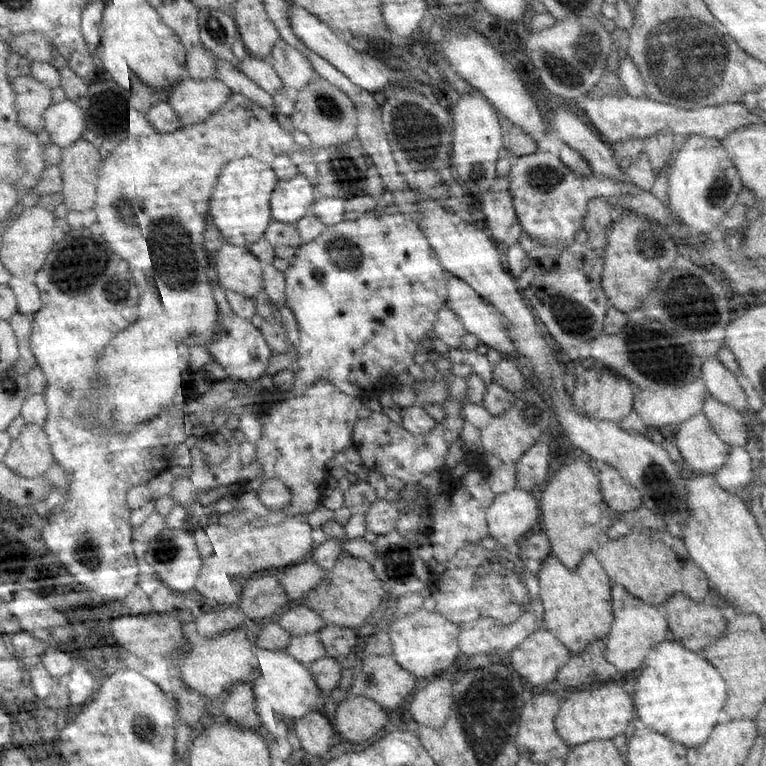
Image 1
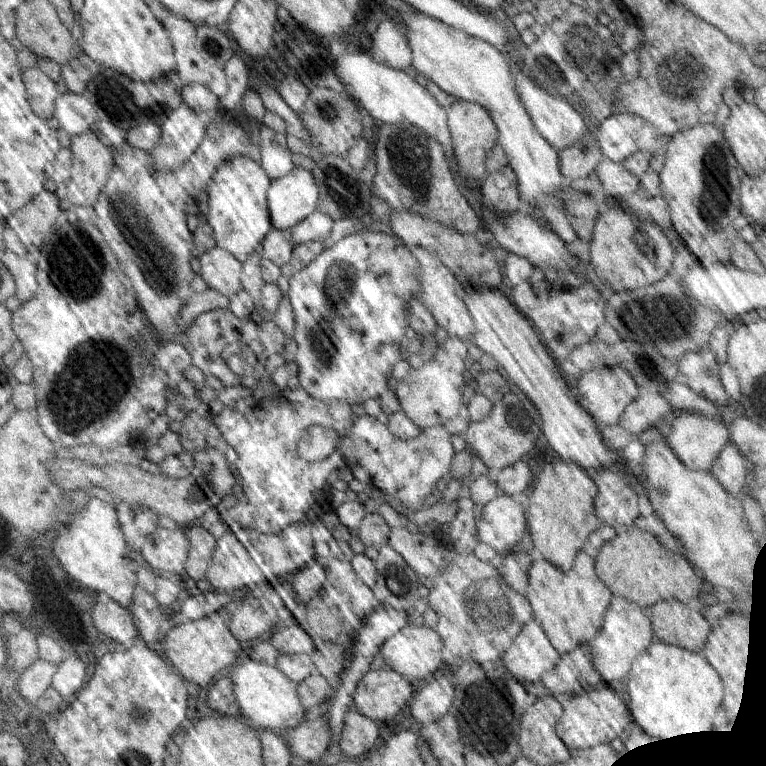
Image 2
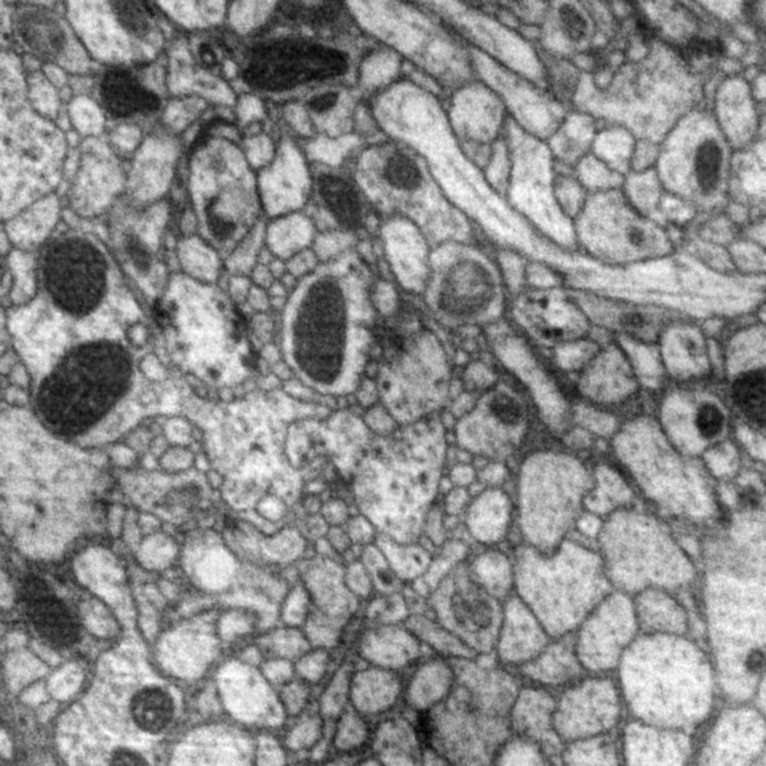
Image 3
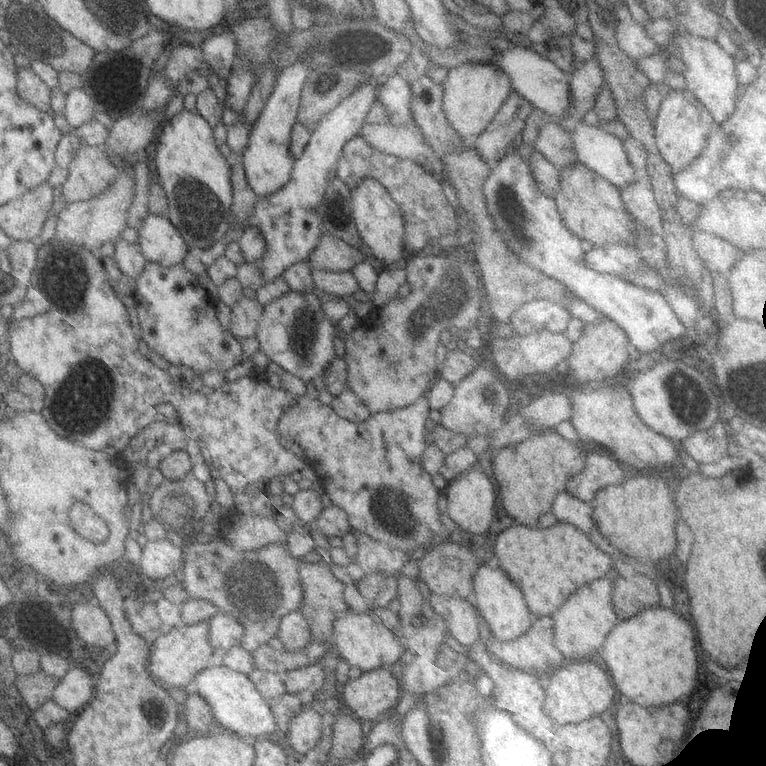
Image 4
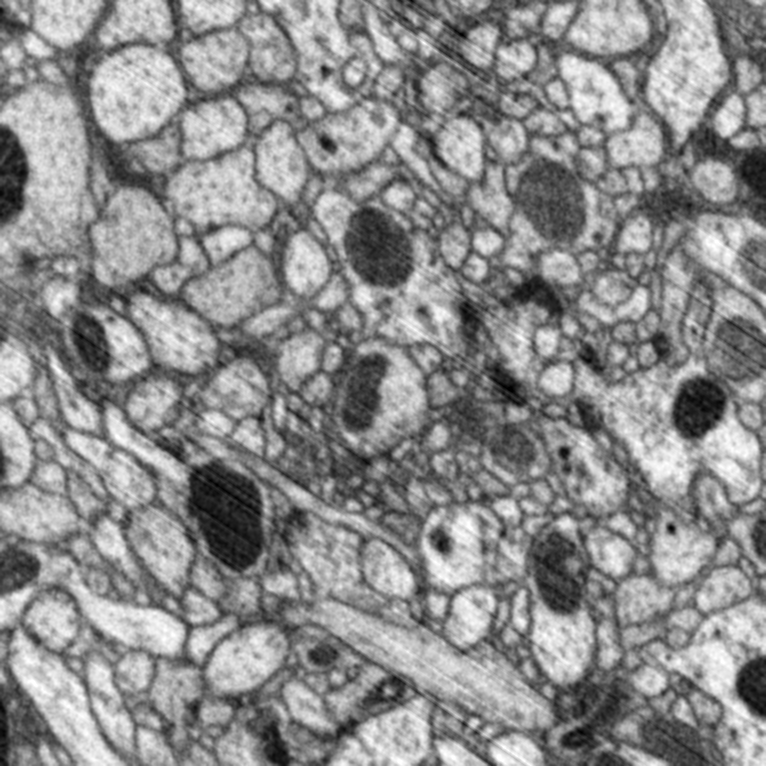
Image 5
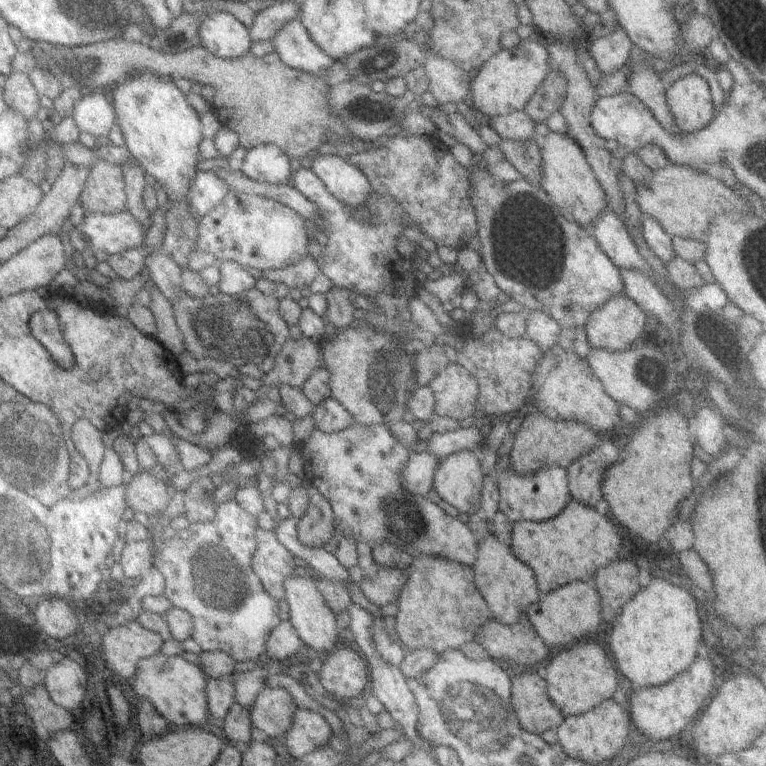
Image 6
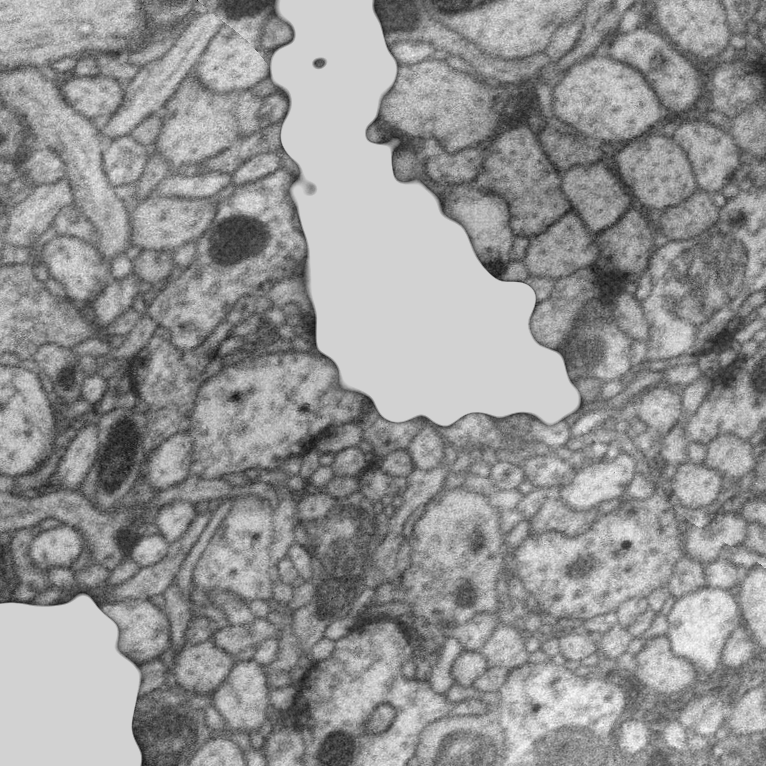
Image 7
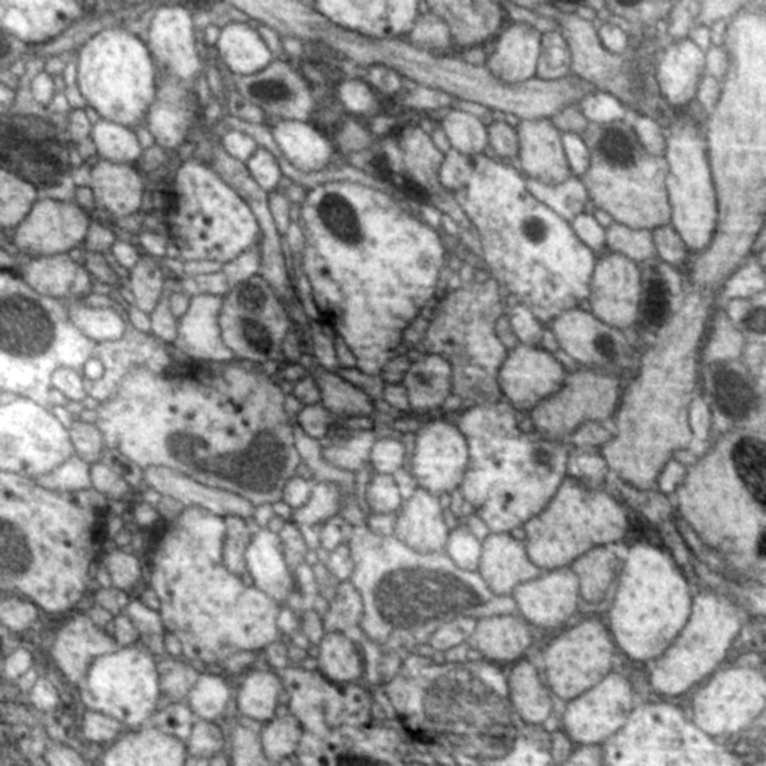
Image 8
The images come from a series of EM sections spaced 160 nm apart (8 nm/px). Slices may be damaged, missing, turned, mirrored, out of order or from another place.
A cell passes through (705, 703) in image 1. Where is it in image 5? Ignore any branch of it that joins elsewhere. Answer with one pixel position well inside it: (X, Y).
(135, 91)

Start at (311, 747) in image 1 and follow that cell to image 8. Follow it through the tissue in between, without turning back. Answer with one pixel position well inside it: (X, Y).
(257, 695)

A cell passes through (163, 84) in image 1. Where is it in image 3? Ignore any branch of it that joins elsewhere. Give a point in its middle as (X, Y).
(117, 29)

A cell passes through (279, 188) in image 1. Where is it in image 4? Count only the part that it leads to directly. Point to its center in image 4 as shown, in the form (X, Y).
(266, 161)

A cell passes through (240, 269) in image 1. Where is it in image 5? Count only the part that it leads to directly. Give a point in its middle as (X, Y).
(613, 555)

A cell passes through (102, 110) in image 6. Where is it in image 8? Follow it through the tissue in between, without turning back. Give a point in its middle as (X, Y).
(116, 143)

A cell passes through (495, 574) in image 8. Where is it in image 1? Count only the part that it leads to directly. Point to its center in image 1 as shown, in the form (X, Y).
(537, 659)

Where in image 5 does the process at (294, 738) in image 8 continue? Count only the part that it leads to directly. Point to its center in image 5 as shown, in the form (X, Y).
(479, 47)

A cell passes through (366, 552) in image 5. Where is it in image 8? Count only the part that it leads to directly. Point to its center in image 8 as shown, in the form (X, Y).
(301, 143)

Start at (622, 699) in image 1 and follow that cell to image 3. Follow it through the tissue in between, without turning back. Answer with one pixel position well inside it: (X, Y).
(589, 709)

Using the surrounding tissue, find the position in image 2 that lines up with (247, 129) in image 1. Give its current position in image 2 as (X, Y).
(250, 143)

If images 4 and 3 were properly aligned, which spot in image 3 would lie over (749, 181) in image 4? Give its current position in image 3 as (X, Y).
(758, 188)

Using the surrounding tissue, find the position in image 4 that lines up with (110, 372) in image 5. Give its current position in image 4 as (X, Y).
(647, 360)

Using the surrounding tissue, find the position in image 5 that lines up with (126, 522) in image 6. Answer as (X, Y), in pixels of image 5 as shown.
(652, 270)

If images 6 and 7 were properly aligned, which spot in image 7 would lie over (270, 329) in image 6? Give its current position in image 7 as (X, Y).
(340, 507)

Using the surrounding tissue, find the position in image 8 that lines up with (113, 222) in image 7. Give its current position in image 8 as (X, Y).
(558, 106)

